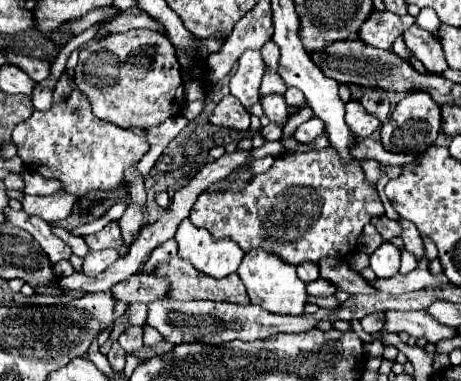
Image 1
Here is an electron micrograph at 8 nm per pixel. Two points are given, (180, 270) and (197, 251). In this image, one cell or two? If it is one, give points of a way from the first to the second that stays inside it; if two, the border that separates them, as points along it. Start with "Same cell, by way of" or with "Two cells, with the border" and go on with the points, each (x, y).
Two cells, with the border (177, 256), (180, 256), (182, 259), (188, 260), (200, 273), (203, 273), (205, 276), (214, 277), (214, 279), (223, 279), (228, 275), (236, 273)

